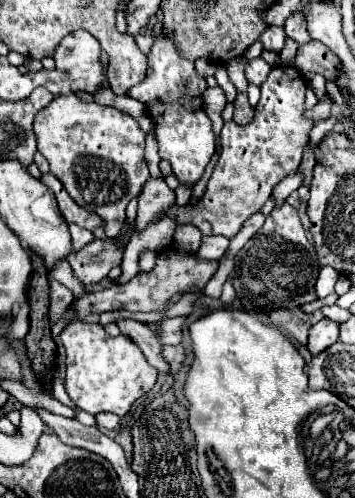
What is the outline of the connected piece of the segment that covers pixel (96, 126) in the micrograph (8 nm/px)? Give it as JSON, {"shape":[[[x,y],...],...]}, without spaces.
{"shape":[[[71,94],[71,96],[55,96],[47,108],[37,112],[33,130],[37,136],[39,152],[49,160],[51,172],[63,182],[69,196],[85,210],[99,214],[105,220],[105,234],[109,238],[117,238],[125,222],[127,204],[139,196],[141,186],[149,178],[149,170],[143,158],[145,134],[139,128],[139,122],[131,118],[129,114],[119,112],[113,106],[101,106],[97,102],[83,102],[75,94]]]}

